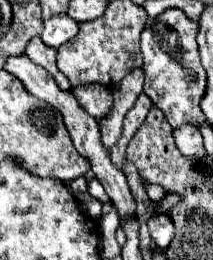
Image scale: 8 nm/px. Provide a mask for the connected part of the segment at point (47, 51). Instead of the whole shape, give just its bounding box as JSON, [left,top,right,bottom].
[24,37,72,91]

